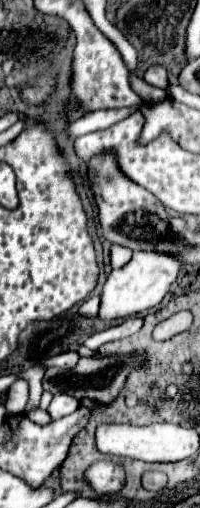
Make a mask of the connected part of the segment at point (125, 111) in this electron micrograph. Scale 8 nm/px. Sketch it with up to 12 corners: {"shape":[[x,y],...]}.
{"shape":[[137,106],[117,110],[93,110],[75,120],[67,134],[69,138],[107,128]]}

